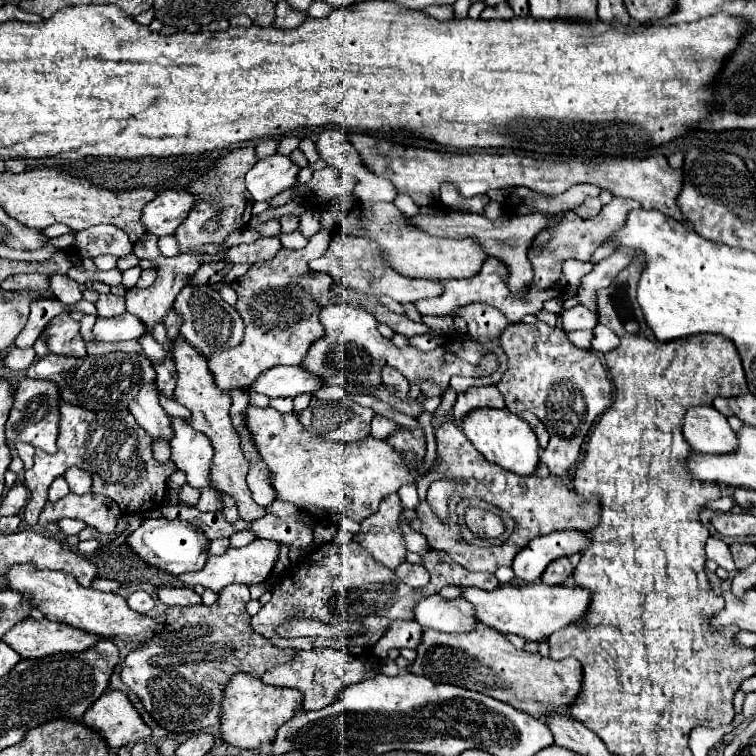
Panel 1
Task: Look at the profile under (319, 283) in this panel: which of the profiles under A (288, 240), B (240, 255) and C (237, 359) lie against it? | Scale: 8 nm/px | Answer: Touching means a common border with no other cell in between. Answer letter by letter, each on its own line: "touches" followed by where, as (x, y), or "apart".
A: apart
B: apart
C: touches (306, 290)

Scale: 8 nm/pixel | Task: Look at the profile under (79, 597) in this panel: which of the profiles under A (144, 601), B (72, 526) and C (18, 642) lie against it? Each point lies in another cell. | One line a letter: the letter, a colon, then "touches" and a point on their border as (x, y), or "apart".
A: touches (133, 609)
B: apart
C: touches (72, 627)

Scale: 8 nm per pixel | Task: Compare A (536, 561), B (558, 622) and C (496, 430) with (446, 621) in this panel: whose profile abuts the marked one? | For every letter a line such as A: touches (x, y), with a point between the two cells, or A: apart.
A: apart
B: touches (471, 607)
C: apart

